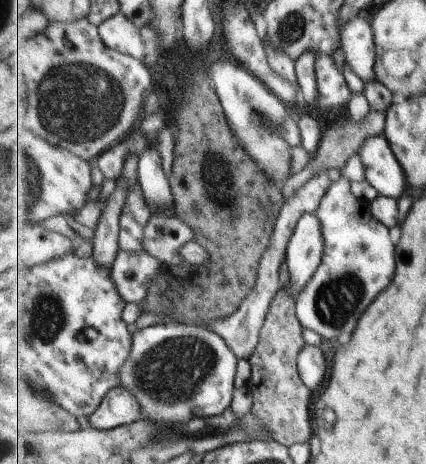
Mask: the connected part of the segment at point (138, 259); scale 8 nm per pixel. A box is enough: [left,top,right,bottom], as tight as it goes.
[111,248,160,303]

